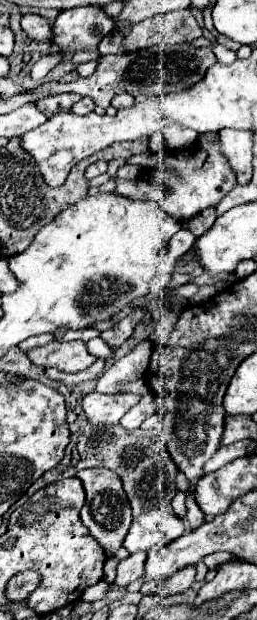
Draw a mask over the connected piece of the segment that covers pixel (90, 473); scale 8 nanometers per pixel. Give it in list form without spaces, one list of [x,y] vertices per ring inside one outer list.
[[[106,467],[82,469],[76,473],[76,477],[82,481],[84,491],[86,491],[86,501],[84,501],[84,507],[80,509],[80,519],[90,529],[92,537],[100,543],[100,547],[106,549],[106,553],[114,555],[116,549],[122,547],[122,541],[124,541],[130,521],[132,521],[132,511],[130,511],[126,493],[122,489],[122,481],[114,471],[110,471]]]

